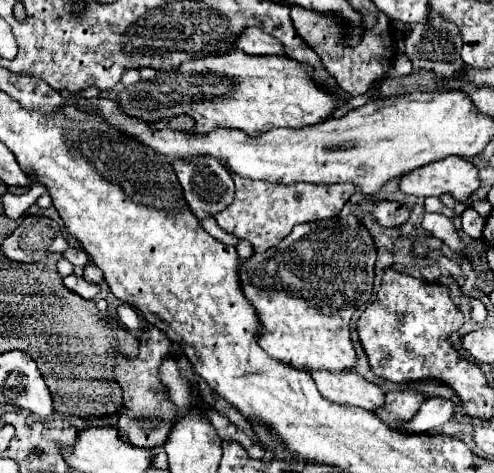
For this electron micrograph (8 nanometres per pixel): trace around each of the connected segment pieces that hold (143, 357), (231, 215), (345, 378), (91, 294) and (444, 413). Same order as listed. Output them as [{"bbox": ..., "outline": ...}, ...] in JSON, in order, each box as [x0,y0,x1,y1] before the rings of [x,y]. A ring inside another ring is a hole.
[{"bbox":[115,328,175,448],"outline":[[[149,328],[149,332],[141,338],[141,346],[139,346],[139,356],[131,362],[125,360],[117,360],[115,366],[115,380],[123,386],[123,408],[119,410],[119,420],[115,424],[115,428],[121,432],[121,436],[125,440],[131,440],[131,444],[135,446],[143,446],[143,448],[155,448],[161,446],[167,438],[167,432],[171,430],[171,420],[175,416],[175,408],[171,408],[171,402],[167,400],[165,392],[163,392],[163,384],[159,380],[159,366],[161,360],[173,352],[173,344],[171,340],[159,330],[159,328]],[[127,416],[135,418],[139,424],[127,424]]]},{"bbox":[215,176,355,252],"outline":[[[233,176],[235,182],[235,200],[229,208],[215,214],[217,224],[225,230],[235,234],[237,238],[249,240],[255,252],[265,252],[267,248],[279,244],[295,224],[311,222],[311,220],[325,220],[333,218],[341,212],[343,204],[355,192],[351,184],[333,184],[333,186],[319,186],[319,184],[267,184],[259,180],[247,180],[241,176]]]},{"bbox":[311,372,385,412],"outline":[[[311,372],[311,376],[329,402],[357,406],[367,412],[377,412],[385,406],[385,392],[357,372]]]},{"bbox":[63,274,99,298],"outline":[[[69,274],[69,276],[65,276],[63,280],[65,280],[65,286],[67,286],[71,292],[75,292],[75,294],[79,294],[79,296],[83,296],[83,298],[95,298],[95,296],[99,294],[99,284],[89,282],[89,280],[85,280],[83,276]]]},{"bbox":[405,398,455,434],"outline":[[[429,398],[427,402],[423,402],[423,408],[419,408],[415,418],[409,420],[409,426],[405,432],[423,434],[423,432],[435,430],[441,424],[449,422],[453,412],[455,412],[455,402],[447,398]]]}]

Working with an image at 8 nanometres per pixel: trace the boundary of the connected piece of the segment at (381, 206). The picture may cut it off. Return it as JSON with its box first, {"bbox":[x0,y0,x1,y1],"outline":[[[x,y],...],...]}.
{"bbox":[373,202,409,226],"outline":[[[379,202],[373,210],[373,218],[381,224],[381,226],[401,226],[409,220],[409,210],[405,204],[401,202]]]}

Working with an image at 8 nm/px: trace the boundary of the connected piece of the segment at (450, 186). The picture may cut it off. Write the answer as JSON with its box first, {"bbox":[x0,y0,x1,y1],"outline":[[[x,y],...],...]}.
{"bbox":[399,156,477,202],"outline":[[[447,156],[443,160],[425,164],[399,180],[399,190],[403,194],[415,194],[425,198],[449,192],[459,202],[477,188],[477,168],[459,156]]]}

